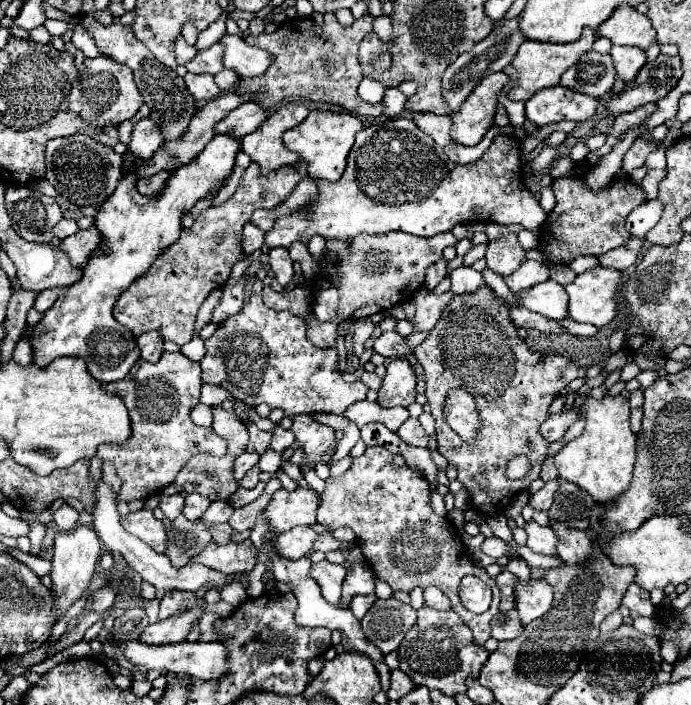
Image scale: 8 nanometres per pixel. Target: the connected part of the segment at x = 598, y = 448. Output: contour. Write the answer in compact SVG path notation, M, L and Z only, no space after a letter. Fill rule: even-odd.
M605 394L601 400L585 396L581 404L585 412L585 430L575 440L567 442L555 454L555 466L559 476L567 482L577 484L585 492L593 496L597 502L615 500L619 492L629 488L633 464L635 464L635 434L631 432L629 424L629 400L623 396L609 396Z

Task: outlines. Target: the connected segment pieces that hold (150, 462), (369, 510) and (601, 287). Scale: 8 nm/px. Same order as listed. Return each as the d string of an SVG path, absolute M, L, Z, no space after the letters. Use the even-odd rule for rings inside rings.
M165 352L157 364L139 358L123 380L105 384L107 392L123 398L133 428L131 440L127 440L123 448L103 446L99 450L99 458L109 460L123 480L119 500L145 500L147 496L161 492L175 480L187 460L199 452L213 456L223 456L227 452L227 442L223 438L211 428L191 422L189 414L199 404L201 384L201 366L181 352Z
M367 446L359 458L353 458L353 466L343 476L327 478L325 484L317 508L319 524L331 530L341 526L351 528L373 572L389 582L393 590L409 594L413 588L437 586L449 596L451 608L471 628L475 644L485 644L491 638L489 622L499 612L501 590L469 554L463 554L465 548L453 524L437 516L431 508L429 482L411 470L401 454L391 454L383 446ZM467 574L481 578L493 590L493 606L489 606L487 614L473 614L463 608L457 590L461 578Z
M593 268L565 286L569 294L569 316L575 322L605 326L617 316L617 290L623 272L615 268Z

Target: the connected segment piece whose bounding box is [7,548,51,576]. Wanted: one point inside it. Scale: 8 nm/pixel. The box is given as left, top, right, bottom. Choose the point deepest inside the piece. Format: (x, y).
(41, 566)

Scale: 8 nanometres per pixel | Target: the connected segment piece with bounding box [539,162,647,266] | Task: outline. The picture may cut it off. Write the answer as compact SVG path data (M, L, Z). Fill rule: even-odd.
M583 162L583 166L573 170L573 174L553 180L551 188L555 192L557 204L539 228L539 250L543 252L545 260L555 266L569 266L577 256L601 256L627 244L631 234L625 230L625 218L635 206L647 200L645 192L629 178L617 178L597 192L591 190L583 182L583 176L589 168L593 168L593 164Z

